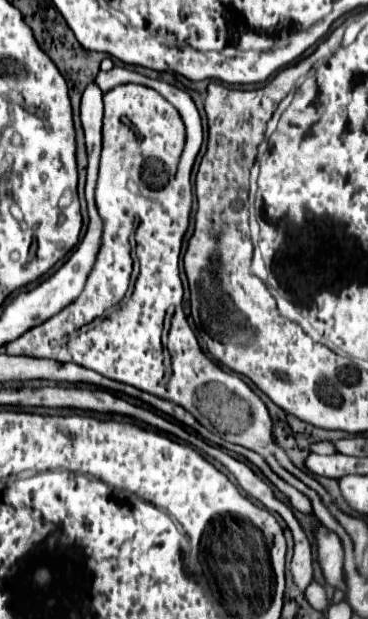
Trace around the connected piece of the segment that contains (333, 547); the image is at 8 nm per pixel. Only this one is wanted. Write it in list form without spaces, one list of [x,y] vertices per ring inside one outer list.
[[[317,525],[315,531],[315,541],[317,541],[317,561],[323,571],[325,581],[339,589],[345,587],[343,581],[343,547],[339,543],[339,537],[333,531],[327,531],[327,527]]]

